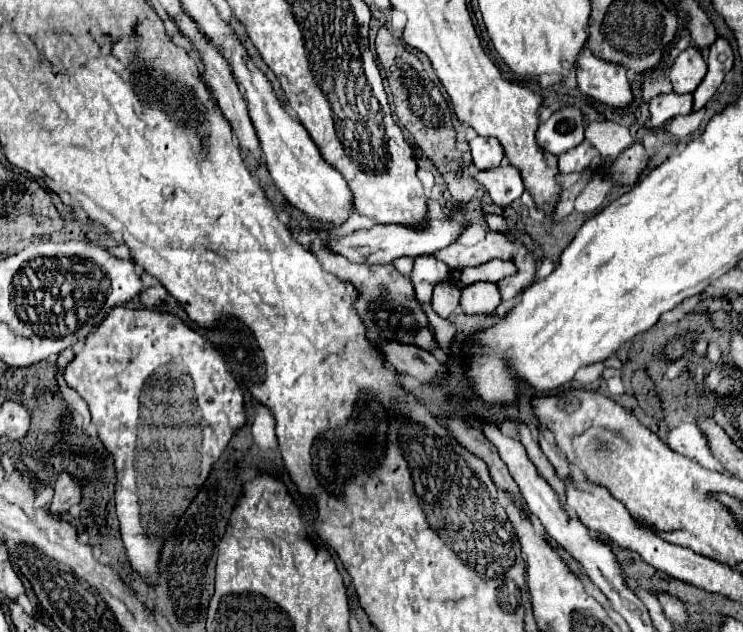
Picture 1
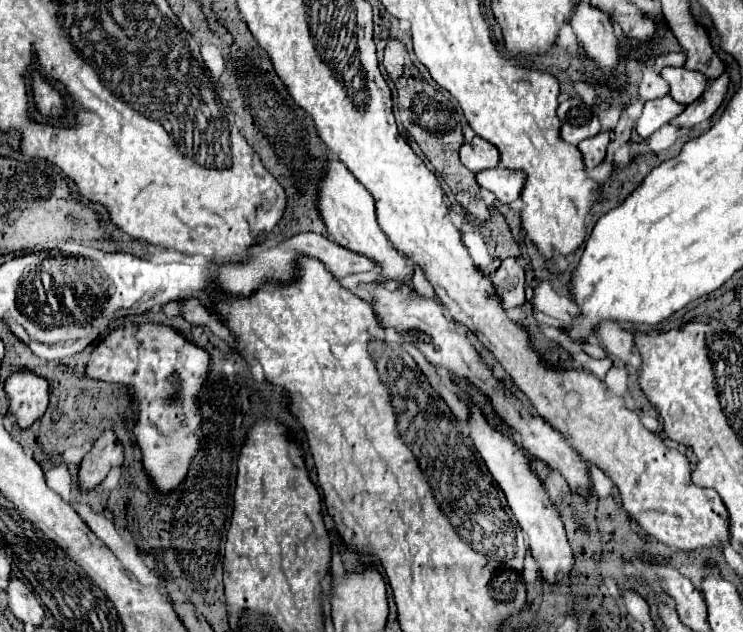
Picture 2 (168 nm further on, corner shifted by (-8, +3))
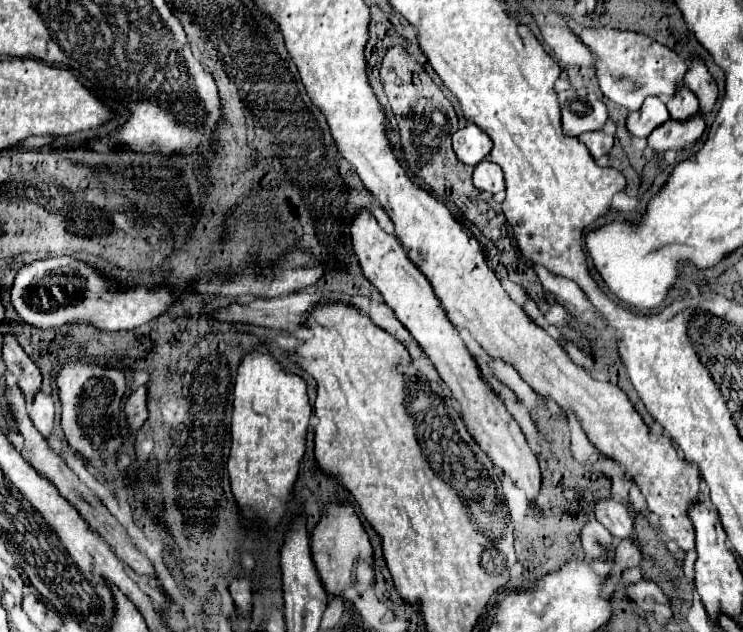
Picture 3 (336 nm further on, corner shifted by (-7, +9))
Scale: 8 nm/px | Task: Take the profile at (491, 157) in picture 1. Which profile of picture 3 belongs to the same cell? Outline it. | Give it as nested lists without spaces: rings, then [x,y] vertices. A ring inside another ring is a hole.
[[[469,124],[453,134],[453,150],[461,162],[475,166],[489,154],[491,138],[479,126]]]

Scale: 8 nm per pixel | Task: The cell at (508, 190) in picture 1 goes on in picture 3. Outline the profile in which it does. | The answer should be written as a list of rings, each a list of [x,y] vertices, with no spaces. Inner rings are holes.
[[[483,160],[475,166],[475,172],[473,172],[473,184],[483,190],[483,192],[501,192],[505,190],[505,180],[503,180],[503,170],[489,162],[489,160]]]

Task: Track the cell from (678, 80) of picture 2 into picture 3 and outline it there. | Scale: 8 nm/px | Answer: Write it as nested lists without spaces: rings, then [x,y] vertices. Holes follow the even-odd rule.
[[[681,86],[679,92],[667,102],[669,118],[677,122],[685,122],[687,118],[693,118],[699,112],[699,102],[695,102],[695,94],[687,90],[687,86]]]

